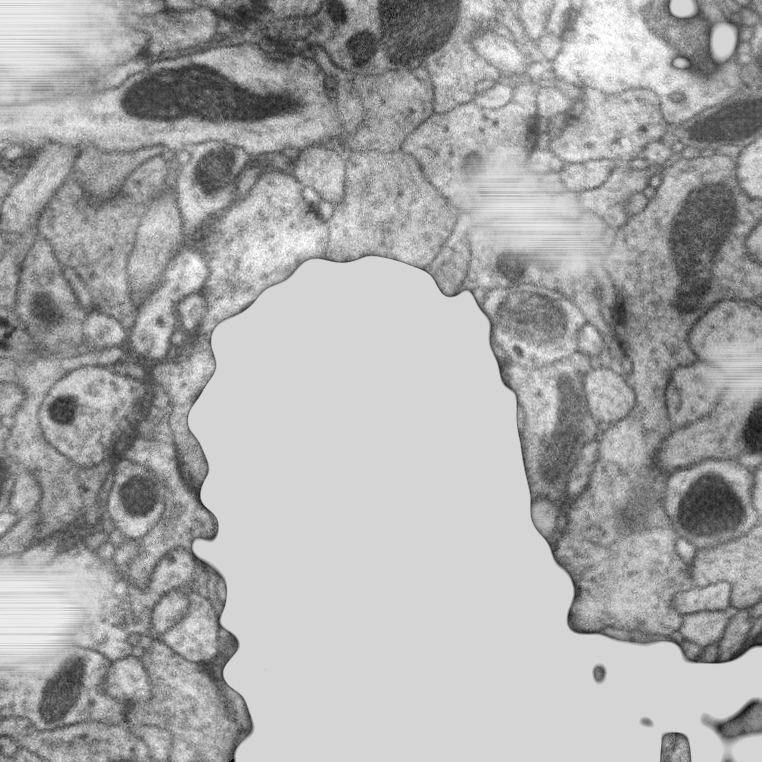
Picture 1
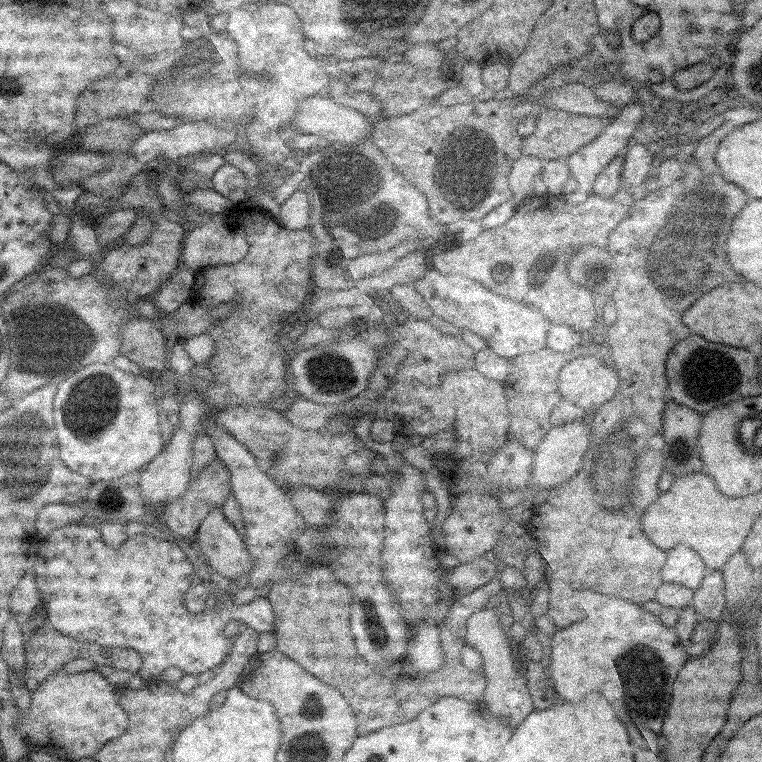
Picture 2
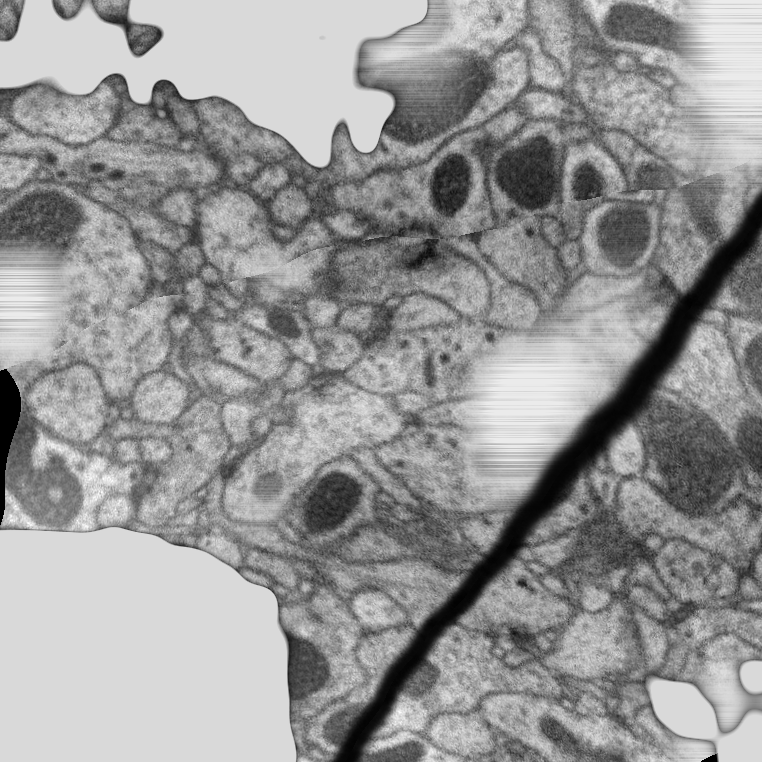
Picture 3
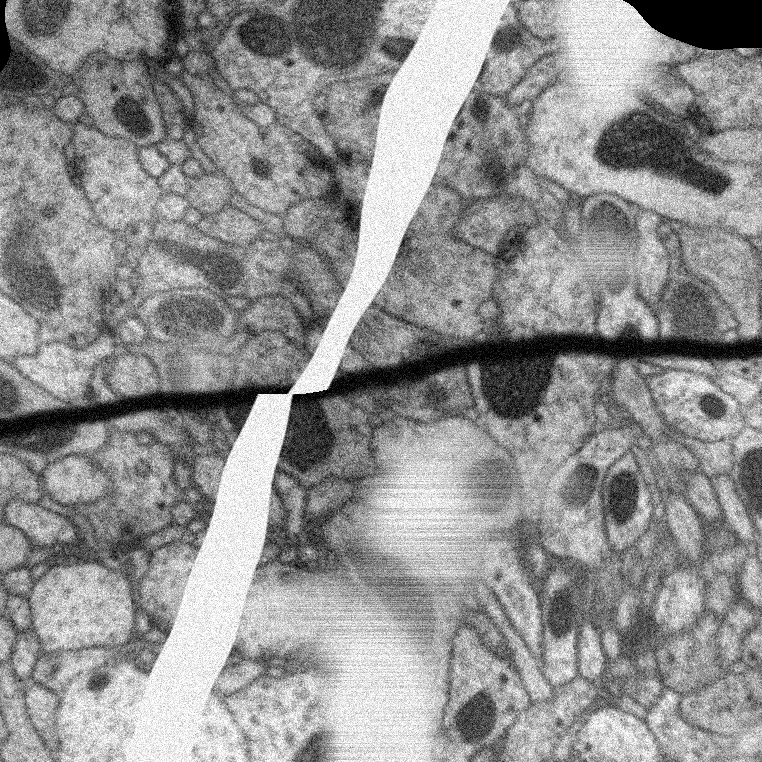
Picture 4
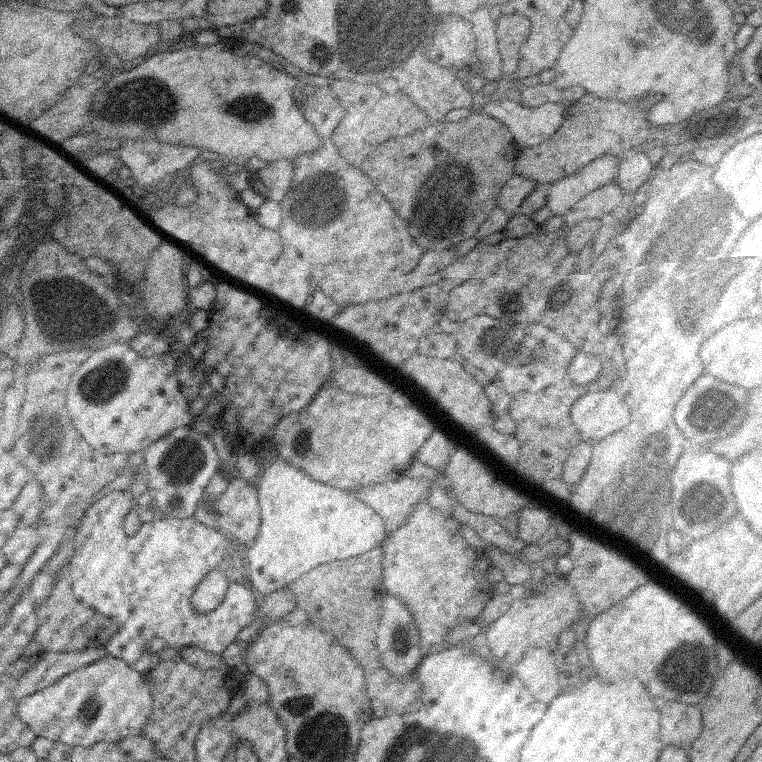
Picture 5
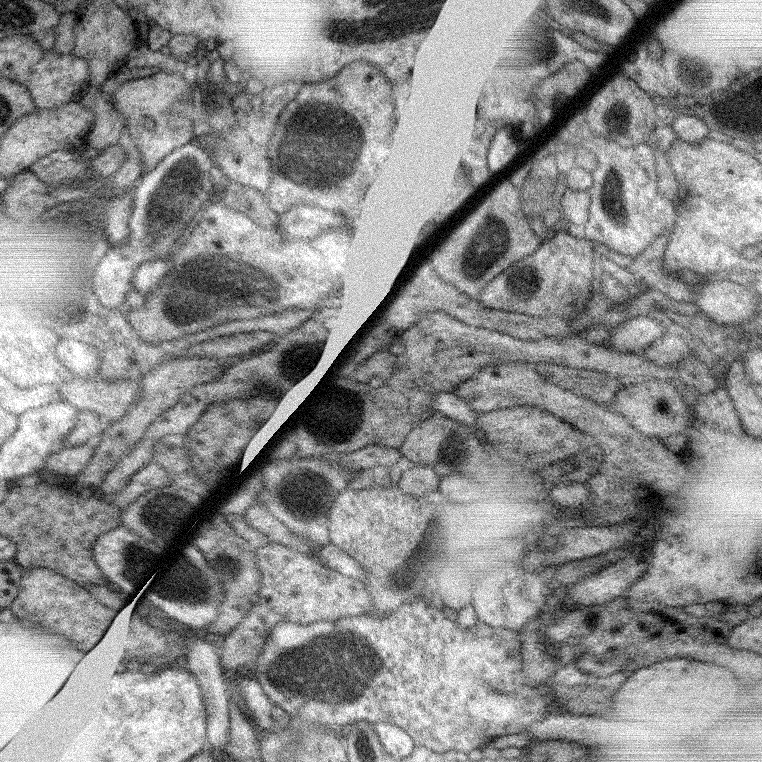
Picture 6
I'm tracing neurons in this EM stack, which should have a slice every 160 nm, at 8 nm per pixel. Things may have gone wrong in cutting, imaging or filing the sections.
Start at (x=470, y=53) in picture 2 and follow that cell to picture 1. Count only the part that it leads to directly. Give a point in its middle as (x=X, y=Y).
(x=532, y=10)

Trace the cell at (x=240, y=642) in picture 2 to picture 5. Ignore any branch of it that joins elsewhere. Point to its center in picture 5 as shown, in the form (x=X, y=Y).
(x=184, y=697)

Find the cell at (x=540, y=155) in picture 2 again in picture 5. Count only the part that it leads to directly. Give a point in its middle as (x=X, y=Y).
(x=591, y=127)

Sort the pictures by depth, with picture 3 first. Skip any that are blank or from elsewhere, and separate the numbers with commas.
3, 6, 4, 1, 5, 2

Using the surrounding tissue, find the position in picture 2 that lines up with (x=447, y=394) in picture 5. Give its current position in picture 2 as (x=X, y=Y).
(x=438, y=355)

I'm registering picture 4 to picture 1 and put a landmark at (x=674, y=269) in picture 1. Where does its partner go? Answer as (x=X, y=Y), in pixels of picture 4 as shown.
(x=49, y=254)

